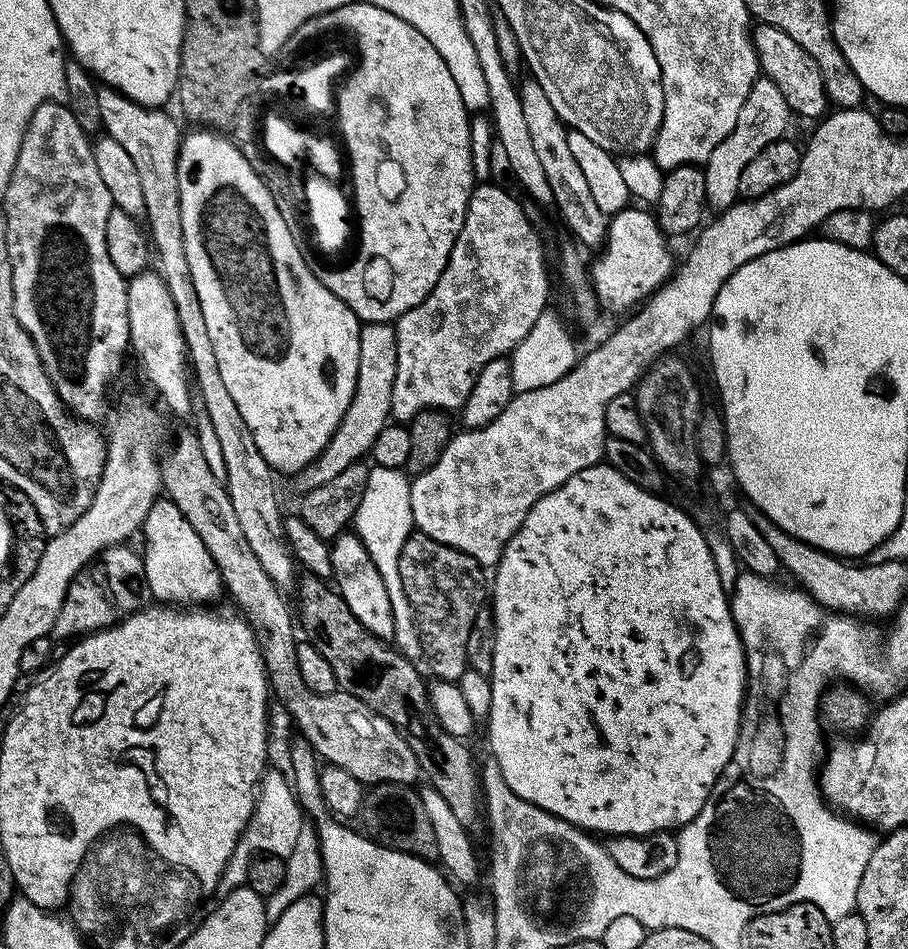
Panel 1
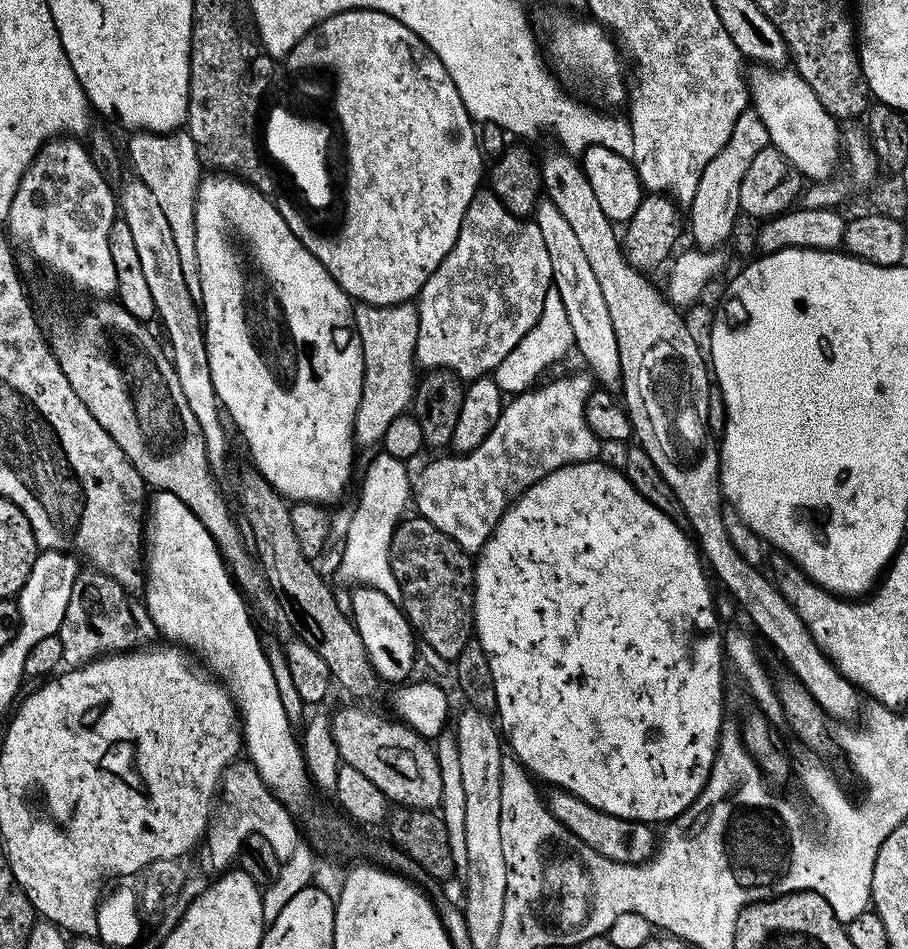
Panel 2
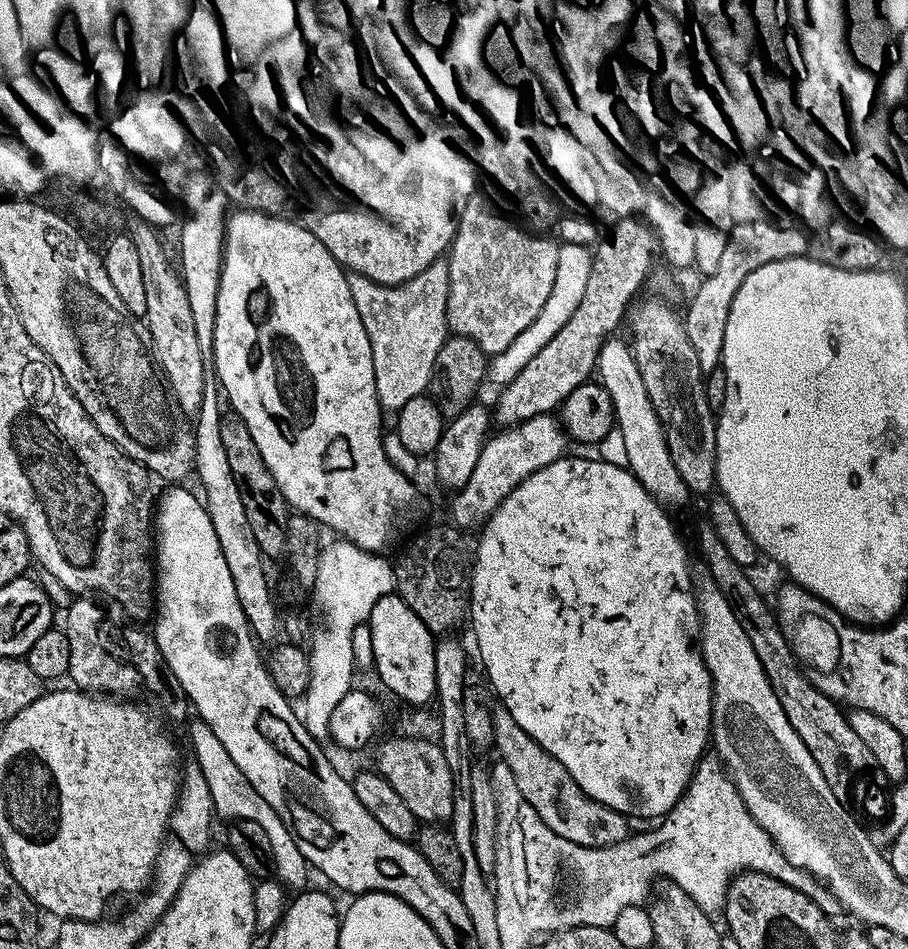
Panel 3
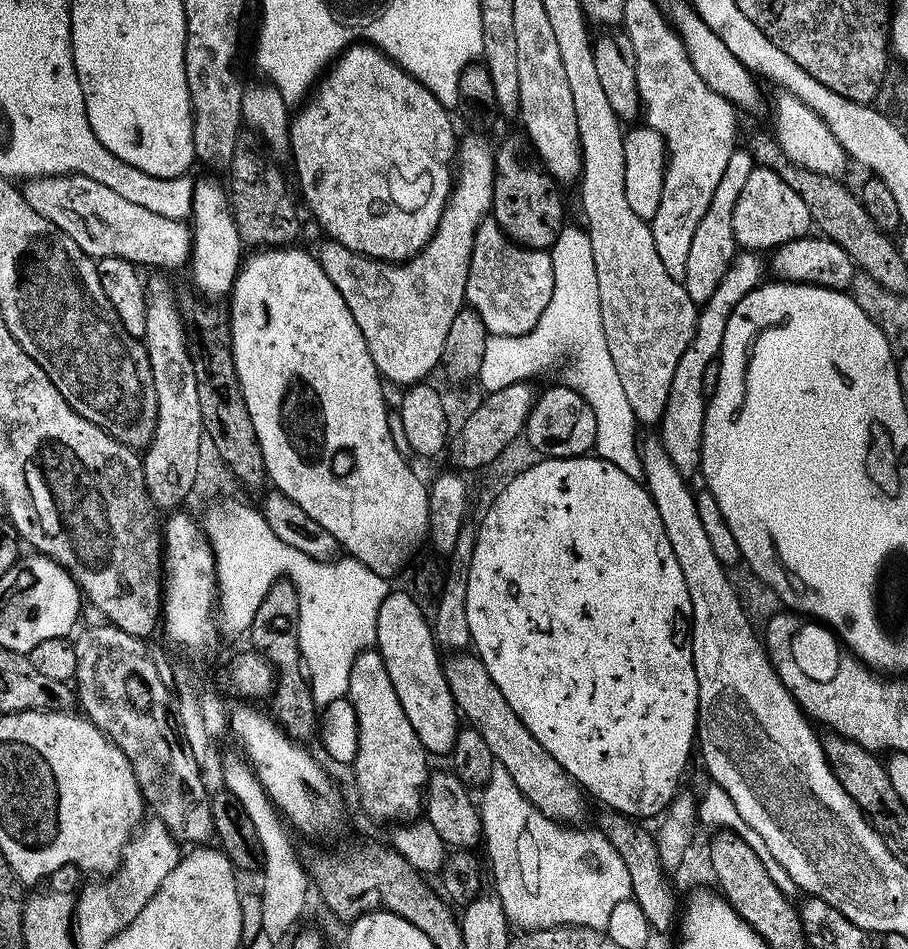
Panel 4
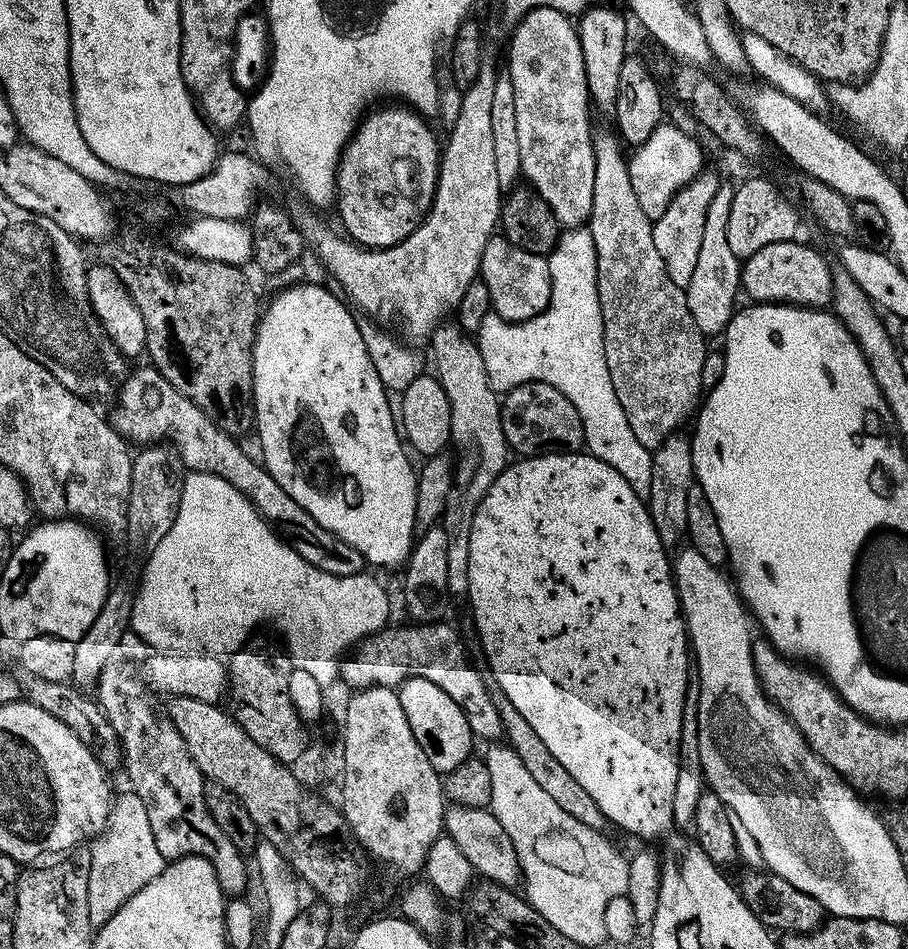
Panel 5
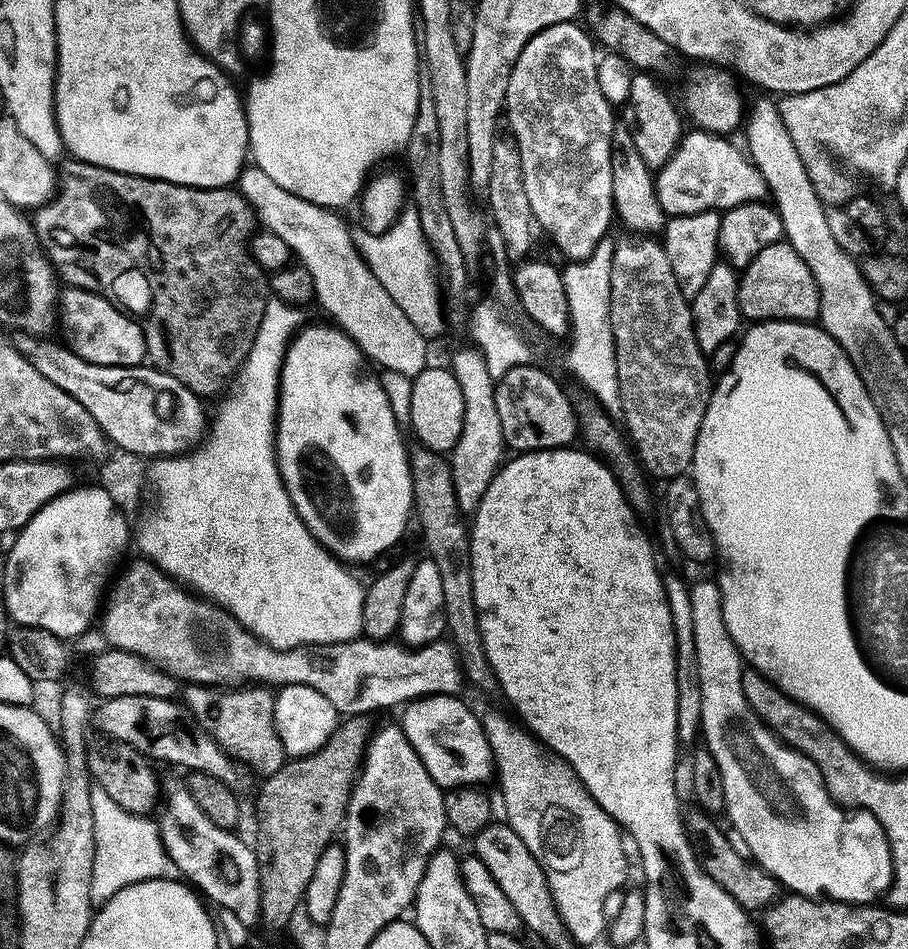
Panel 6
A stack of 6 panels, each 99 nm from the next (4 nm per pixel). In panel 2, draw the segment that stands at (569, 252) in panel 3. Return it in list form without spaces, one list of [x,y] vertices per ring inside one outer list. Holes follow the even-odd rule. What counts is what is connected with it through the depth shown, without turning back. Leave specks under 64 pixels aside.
[[[552,287],[547,291],[542,314],[538,322],[534,322],[530,334],[526,334],[526,338],[522,338],[522,342],[518,342],[518,346],[514,346],[514,350],[510,350],[510,354],[506,354],[506,358],[502,358],[502,362],[496,367],[494,373],[496,384],[505,394],[526,392],[541,379],[539,376],[555,360],[562,359],[564,352],[571,353],[573,348],[570,318],[566,315],[566,306],[563,306],[561,295],[558,294],[556,288]]]

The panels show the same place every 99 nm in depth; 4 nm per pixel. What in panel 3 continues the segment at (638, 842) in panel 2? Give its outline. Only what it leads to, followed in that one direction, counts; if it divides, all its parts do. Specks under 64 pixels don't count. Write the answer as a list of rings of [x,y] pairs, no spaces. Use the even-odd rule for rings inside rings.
[[[493,707],[492,717],[494,752],[500,755],[497,756],[499,763],[510,766],[510,774],[514,774],[514,782],[522,798],[534,806],[534,814],[538,814],[538,818],[542,818],[542,822],[546,822],[546,826],[558,834],[558,838],[566,838],[566,842],[587,848],[609,848],[628,839],[629,817],[602,802],[590,799],[586,790],[582,790],[582,786],[570,778],[570,770],[566,770],[558,758],[542,750],[542,746],[538,746],[538,742],[534,742],[534,738],[530,738],[530,734],[526,734],[526,730],[522,730],[514,718],[510,718],[504,707]]]

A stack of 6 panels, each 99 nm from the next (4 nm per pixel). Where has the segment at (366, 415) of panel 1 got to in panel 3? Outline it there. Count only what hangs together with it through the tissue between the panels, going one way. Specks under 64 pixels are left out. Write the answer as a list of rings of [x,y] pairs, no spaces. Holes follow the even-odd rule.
[[[432,264],[422,274],[401,284],[381,286],[364,276],[348,276],[350,298],[358,306],[358,318],[366,326],[370,354],[374,360],[376,401],[381,409],[399,412],[406,402],[429,391],[431,372],[438,352],[442,350],[448,331],[448,265]]]

